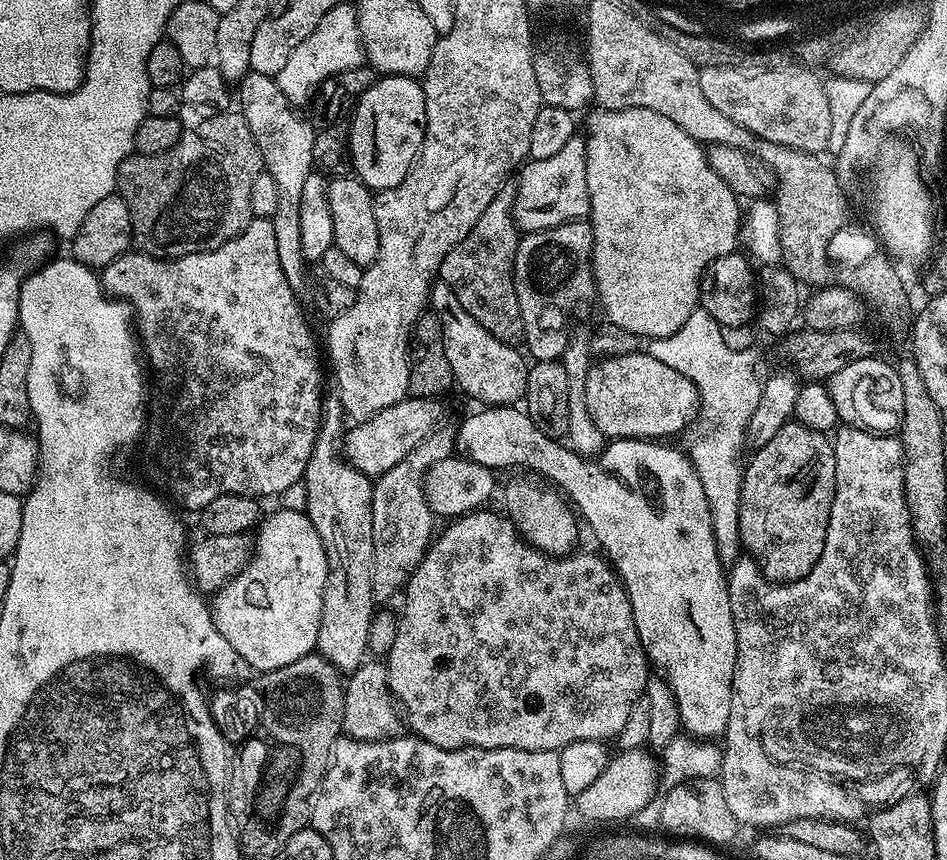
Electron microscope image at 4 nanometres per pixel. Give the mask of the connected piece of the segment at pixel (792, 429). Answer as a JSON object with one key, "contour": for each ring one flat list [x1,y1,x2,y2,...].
{"contour":[[789,422,780,427,766,446,751,453,744,466,740,491,740,542,760,565,769,582,788,584,792,580,801,580,814,570,818,558,822,558,822,546,826,546,826,526,830,522,830,506,835,493,836,455,832,440,825,433]]}

